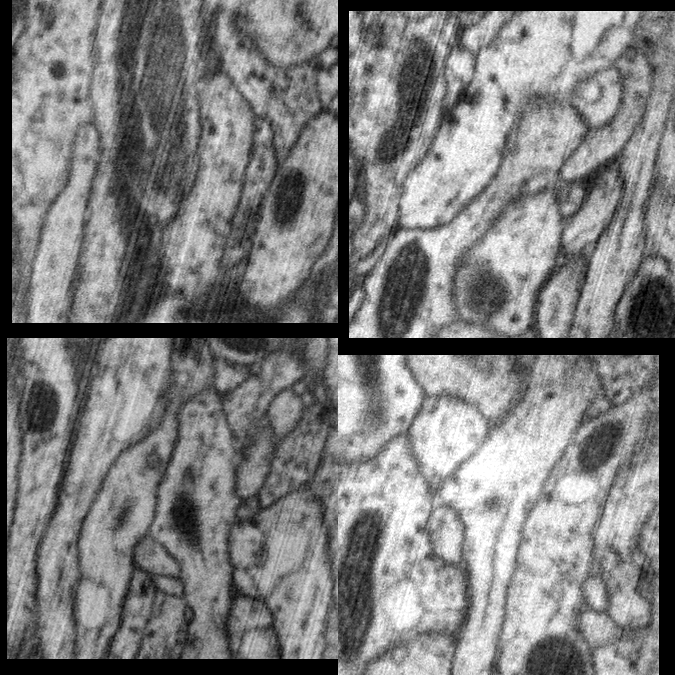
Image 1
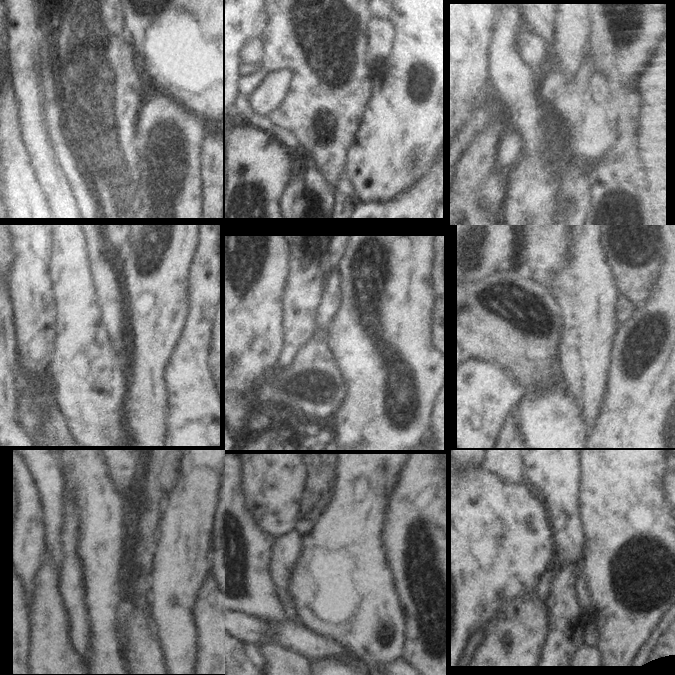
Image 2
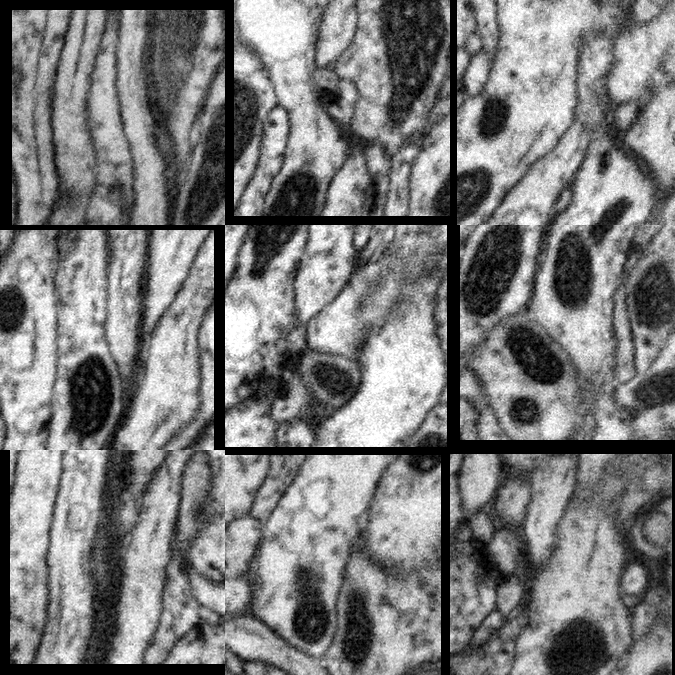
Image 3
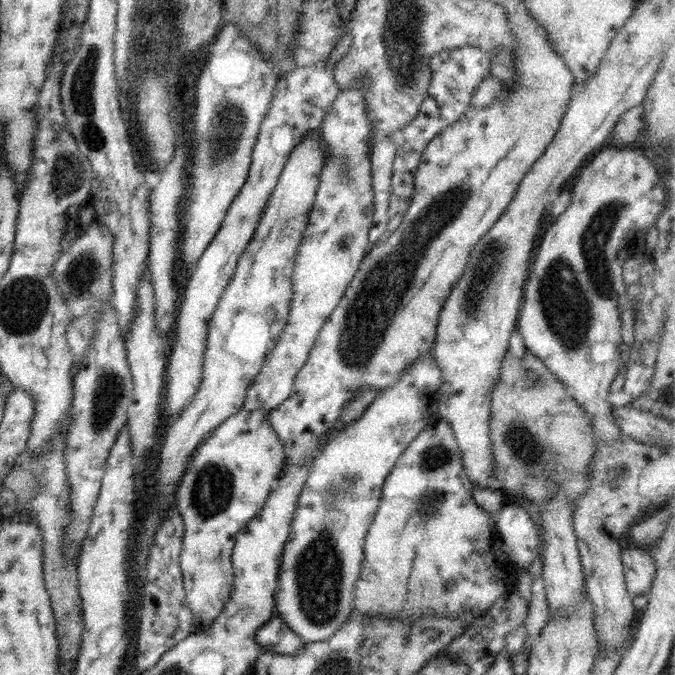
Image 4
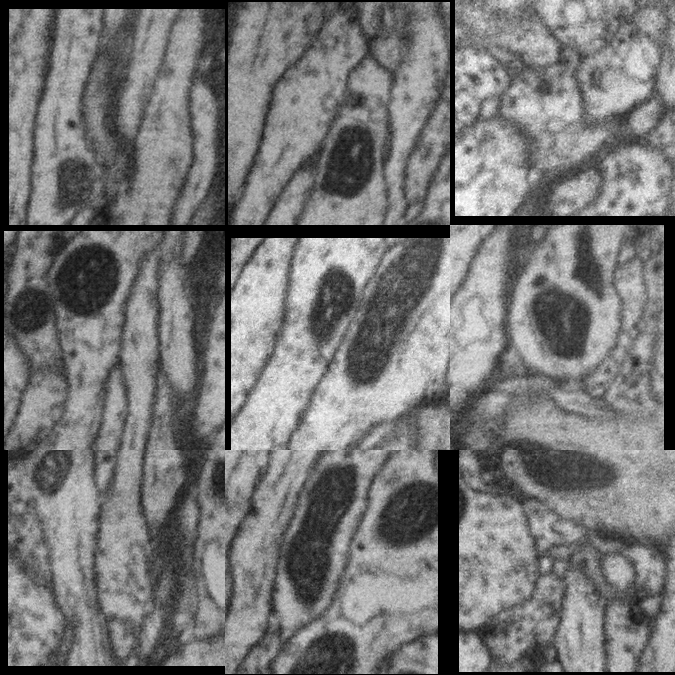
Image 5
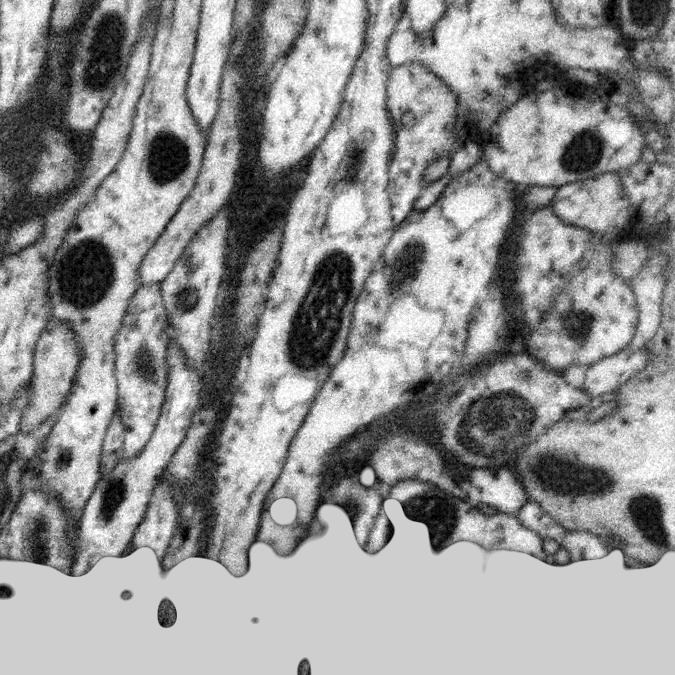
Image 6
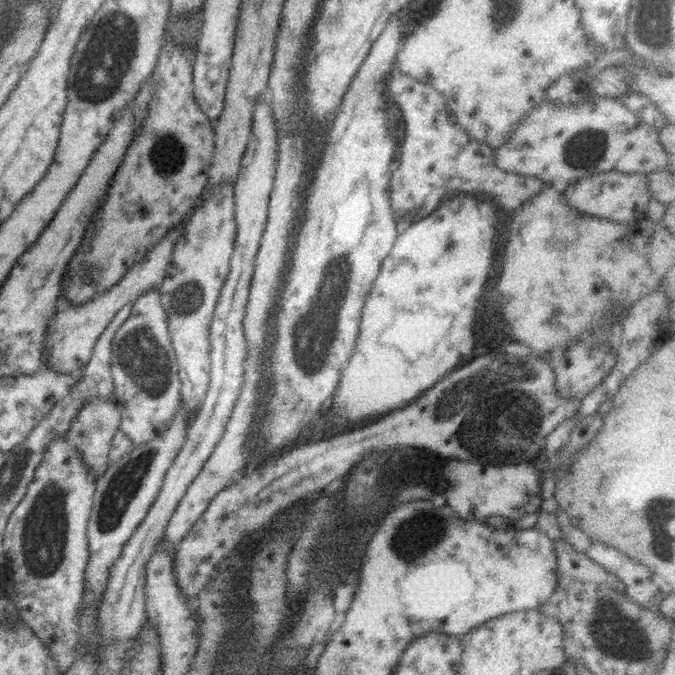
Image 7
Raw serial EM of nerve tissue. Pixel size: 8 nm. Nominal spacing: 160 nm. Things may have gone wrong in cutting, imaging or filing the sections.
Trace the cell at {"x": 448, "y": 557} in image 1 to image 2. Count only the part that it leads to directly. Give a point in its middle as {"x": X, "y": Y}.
{"x": 503, "y": 456}

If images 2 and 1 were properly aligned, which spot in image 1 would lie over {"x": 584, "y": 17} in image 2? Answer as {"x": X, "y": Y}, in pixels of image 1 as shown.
{"x": 674, "y": 95}

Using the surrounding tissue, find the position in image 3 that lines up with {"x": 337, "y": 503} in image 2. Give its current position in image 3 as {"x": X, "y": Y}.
{"x": 292, "y": 501}

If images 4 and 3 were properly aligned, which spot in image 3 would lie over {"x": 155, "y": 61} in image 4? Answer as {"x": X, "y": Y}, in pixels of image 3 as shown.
{"x": 166, "y": 70}

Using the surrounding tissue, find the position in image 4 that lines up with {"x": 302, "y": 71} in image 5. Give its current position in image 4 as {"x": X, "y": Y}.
{"x": 299, "y": 70}

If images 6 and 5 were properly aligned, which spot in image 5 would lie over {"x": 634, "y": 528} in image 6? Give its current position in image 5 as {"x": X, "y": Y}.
{"x": 643, "y": 525}

